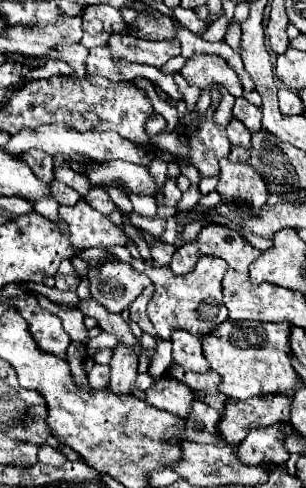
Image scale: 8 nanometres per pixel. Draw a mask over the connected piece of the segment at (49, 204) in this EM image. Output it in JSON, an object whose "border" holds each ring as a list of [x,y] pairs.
{"border":[[[45,197],[43,199],[40,199],[39,201],[36,201],[33,206],[37,213],[43,215],[43,217],[45,217],[46,219],[49,219],[57,223],[59,230],[61,232],[67,230],[68,228],[67,224],[60,221],[59,219],[58,216],[59,204],[55,199]]]}

